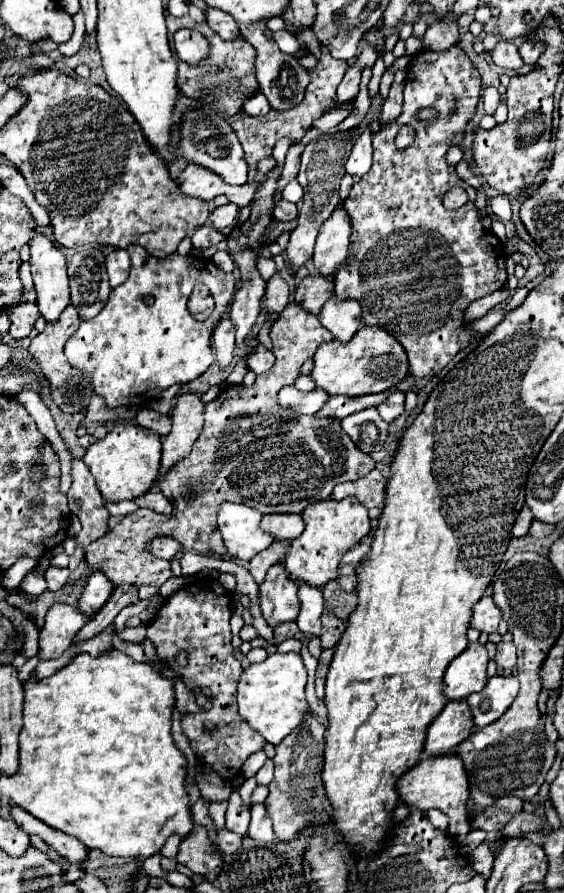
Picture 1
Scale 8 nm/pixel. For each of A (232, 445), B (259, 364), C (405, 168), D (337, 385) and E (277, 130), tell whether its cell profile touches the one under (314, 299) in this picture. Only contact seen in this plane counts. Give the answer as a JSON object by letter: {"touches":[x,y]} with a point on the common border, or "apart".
{"A":{"touches":[304,307]},"B":"apart","C":{"touches":[334,286]},"D":"apart","E":"apart"}

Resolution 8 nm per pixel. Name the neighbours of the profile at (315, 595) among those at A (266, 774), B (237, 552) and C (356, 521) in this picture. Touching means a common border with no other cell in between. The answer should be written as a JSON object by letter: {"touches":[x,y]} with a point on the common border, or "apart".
{"A":"apart","B":"apart","C":{"touches":[309,585]}}

